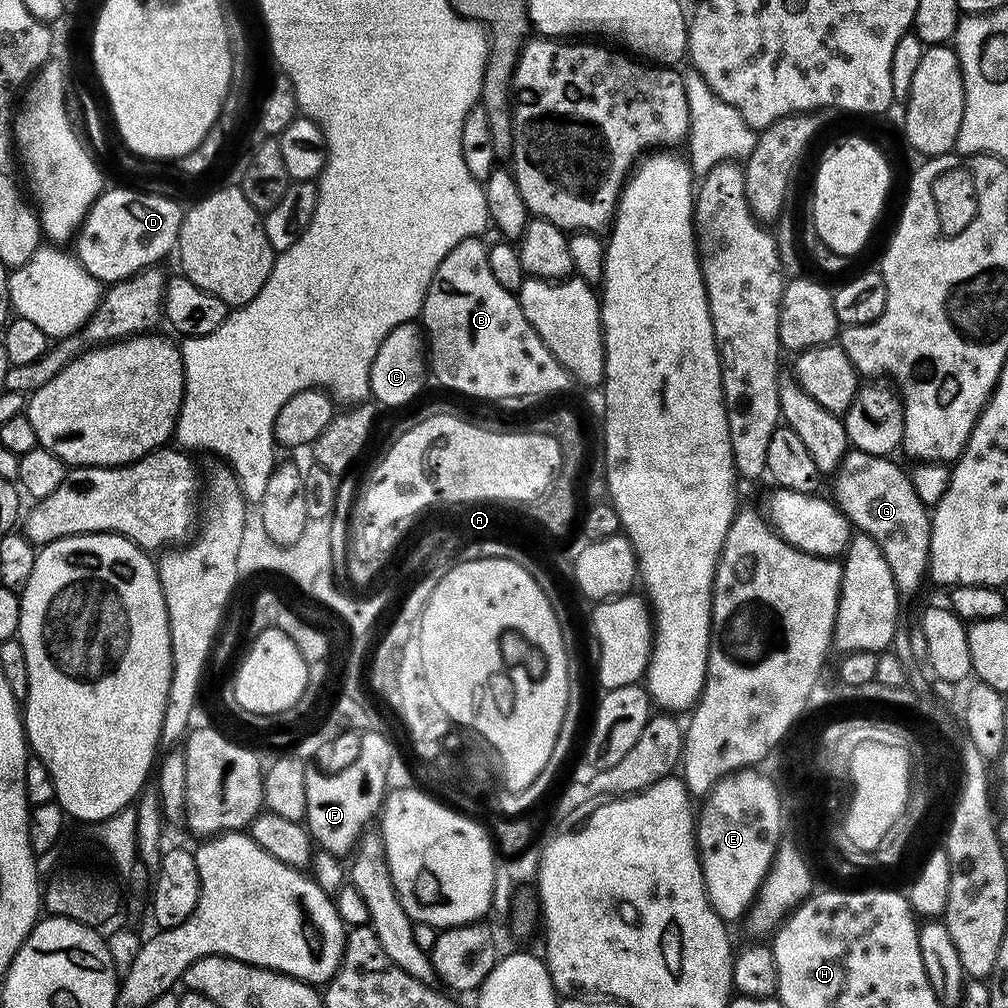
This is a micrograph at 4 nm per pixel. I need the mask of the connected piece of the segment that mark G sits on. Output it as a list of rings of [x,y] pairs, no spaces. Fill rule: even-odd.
[[[852,448],[844,456],[834,479],[836,479],[836,496],[834,495],[836,506],[847,517],[853,529],[866,533],[879,543],[901,597],[908,598],[916,593],[928,574],[931,515],[927,505],[922,503],[915,493],[911,475],[905,469],[903,471],[889,457],[870,455]]]

